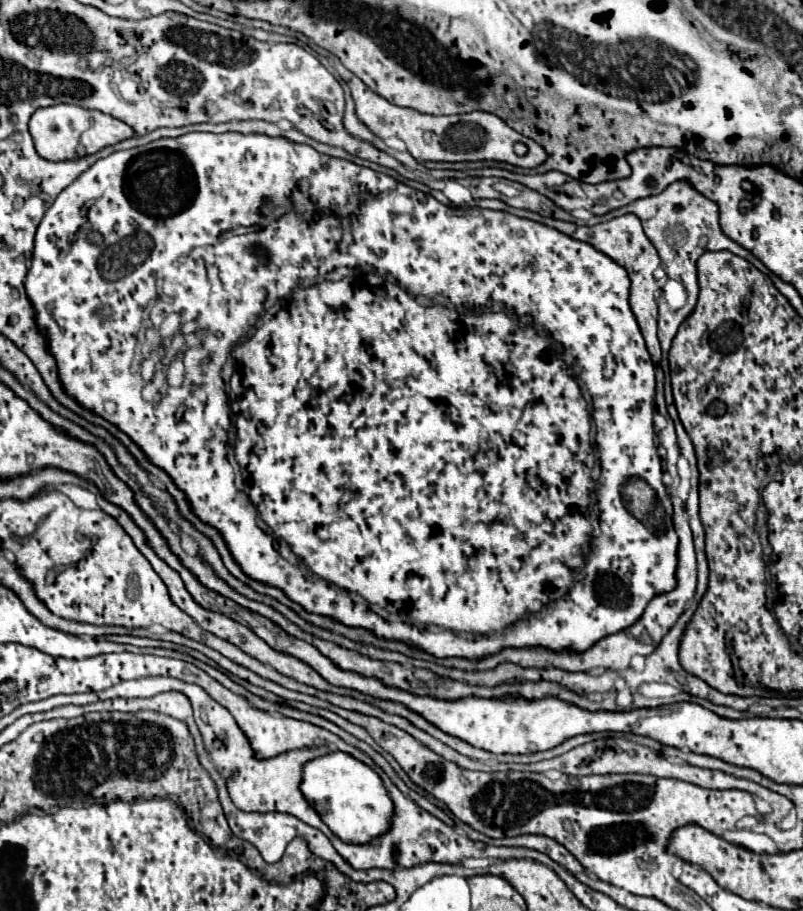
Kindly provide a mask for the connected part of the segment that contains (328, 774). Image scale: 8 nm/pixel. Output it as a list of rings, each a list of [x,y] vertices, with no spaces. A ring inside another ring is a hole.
[[[335,751],[305,763],[301,773],[301,793],[313,803],[313,809],[325,819],[325,825],[345,843],[369,843],[389,829],[393,801],[383,781],[371,767],[349,753]]]

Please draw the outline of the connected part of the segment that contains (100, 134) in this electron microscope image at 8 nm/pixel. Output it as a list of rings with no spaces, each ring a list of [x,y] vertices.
[[[59,103],[53,107],[39,107],[29,121],[29,133],[35,141],[35,149],[41,157],[49,161],[65,161],[65,159],[81,159],[85,155],[93,155],[107,145],[115,145],[123,139],[135,135],[135,131],[123,121],[105,115],[101,111]]]

